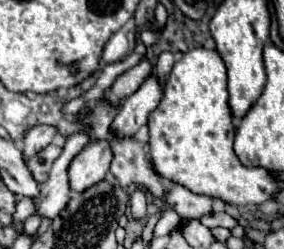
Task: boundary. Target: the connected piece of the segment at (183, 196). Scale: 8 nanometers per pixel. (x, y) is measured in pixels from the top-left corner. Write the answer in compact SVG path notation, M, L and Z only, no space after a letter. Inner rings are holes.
M172 185L166 195L164 201L182 217L182 219L198 219L206 213L210 213L210 203L212 199L206 195L194 195L192 191L188 191L182 185Z

